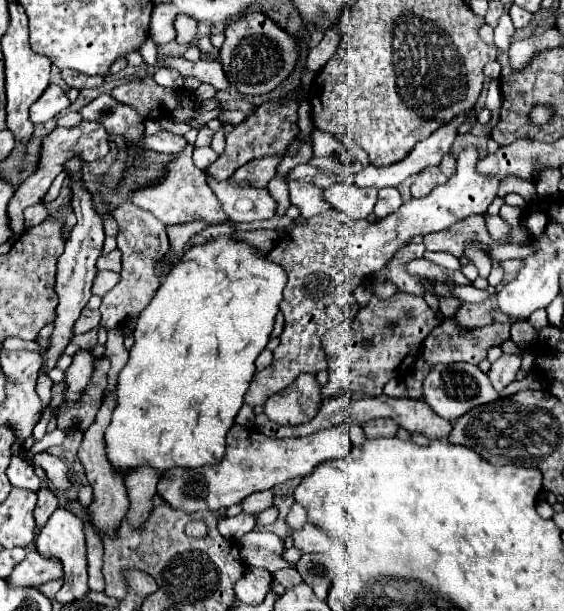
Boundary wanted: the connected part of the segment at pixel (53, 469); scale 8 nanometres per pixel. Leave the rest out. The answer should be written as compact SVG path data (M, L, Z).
M42 451L42 453L36 453L30 457L30 465L38 465L46 471L50 483L54 489L64 489L64 491L70 491L72 489L72 481L70 481L70 467L66 465L66 461L50 455L48 451Z

